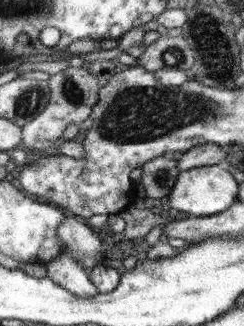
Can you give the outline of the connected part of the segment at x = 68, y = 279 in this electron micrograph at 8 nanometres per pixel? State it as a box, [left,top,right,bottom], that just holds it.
[46,254,98,298]

